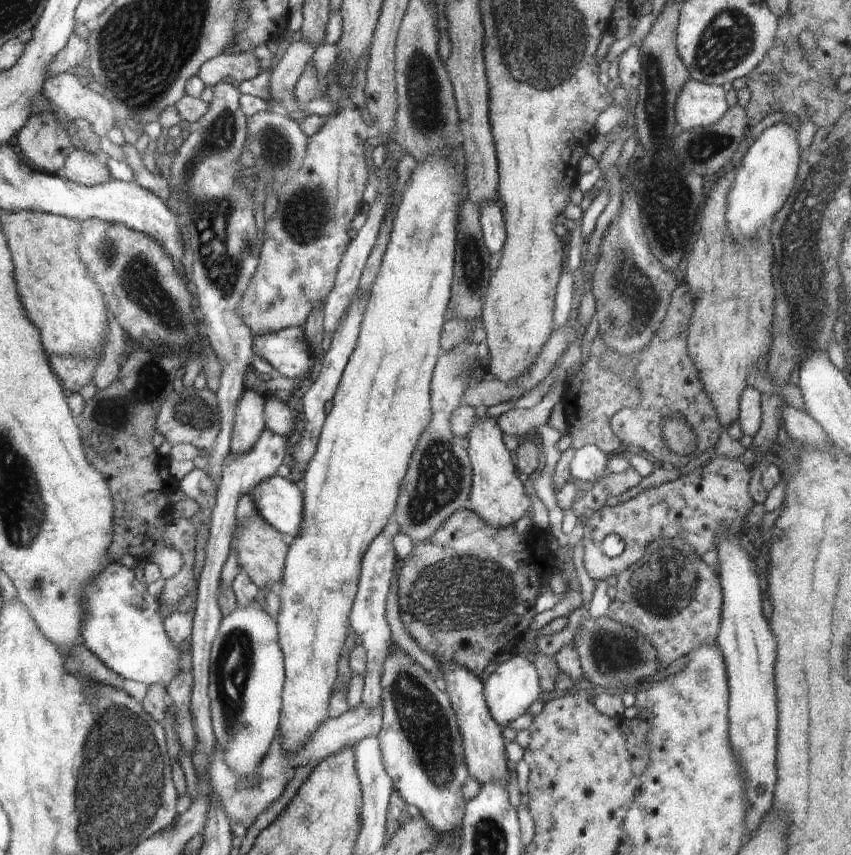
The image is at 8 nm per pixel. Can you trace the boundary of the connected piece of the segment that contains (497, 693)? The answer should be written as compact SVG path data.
M516 656L510 658L508 662L500 663L488 679L483 681L482 686L484 686L484 700L488 703L488 712L501 728L526 713L530 705L539 700L542 690L532 660Z

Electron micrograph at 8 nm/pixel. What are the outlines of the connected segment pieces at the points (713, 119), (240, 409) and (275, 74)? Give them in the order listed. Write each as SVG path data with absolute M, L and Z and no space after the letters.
M690 78L682 86L674 108L674 118L679 130L688 131L698 126L708 128L716 124L729 106L722 86Z
M246 388L236 404L235 411L229 454L240 456L240 454L246 454L264 432L264 395Z
M300 40L297 42L286 43L279 54L279 62L276 68L273 68L269 82L269 93L271 98L282 100L283 112L292 112L292 116L296 116L301 107L292 98L292 90L295 87L299 76L302 76L308 62L312 60L312 56L316 49L310 42Z

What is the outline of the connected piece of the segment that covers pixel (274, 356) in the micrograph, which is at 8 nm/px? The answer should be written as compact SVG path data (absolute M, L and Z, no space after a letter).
M304 327L286 328L253 338L253 351L276 368L284 378L296 379L303 385L312 380L318 360L307 344Z

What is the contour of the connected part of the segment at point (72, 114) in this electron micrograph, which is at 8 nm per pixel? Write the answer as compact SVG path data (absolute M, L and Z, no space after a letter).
M72 73L48 75L44 95L53 108L66 114L68 120L82 118L90 122L92 132L106 143L106 136L116 120L106 97L92 91L85 81Z

